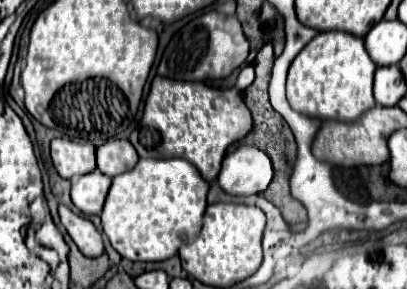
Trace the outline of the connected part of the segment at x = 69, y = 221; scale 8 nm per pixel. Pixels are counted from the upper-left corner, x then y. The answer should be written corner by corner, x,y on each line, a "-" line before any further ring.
64,203
58,205
58,215
60,215
60,221
66,227
68,235
72,237
72,241
78,245
78,249
86,257
100,257
104,253
102,237
100,237
98,229
92,225
90,219
76,215

